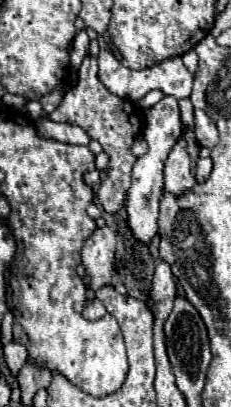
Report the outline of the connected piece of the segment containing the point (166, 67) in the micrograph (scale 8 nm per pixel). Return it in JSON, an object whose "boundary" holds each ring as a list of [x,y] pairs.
{"boundary":[[[101,51],[97,55],[97,61],[99,61],[99,81],[111,91],[115,93],[117,97],[123,97],[123,99],[131,99],[131,101],[139,101],[145,97],[145,93],[153,91],[153,89],[159,89],[163,91],[165,95],[173,95],[175,99],[183,99],[183,97],[189,97],[191,95],[191,85],[193,85],[193,75],[187,71],[187,67],[183,65],[181,57],[171,57],[171,59],[165,59],[157,65],[153,65],[151,69],[145,69],[145,71],[133,71],[133,69],[127,69],[121,65],[121,61],[111,53],[111,51]]]}

